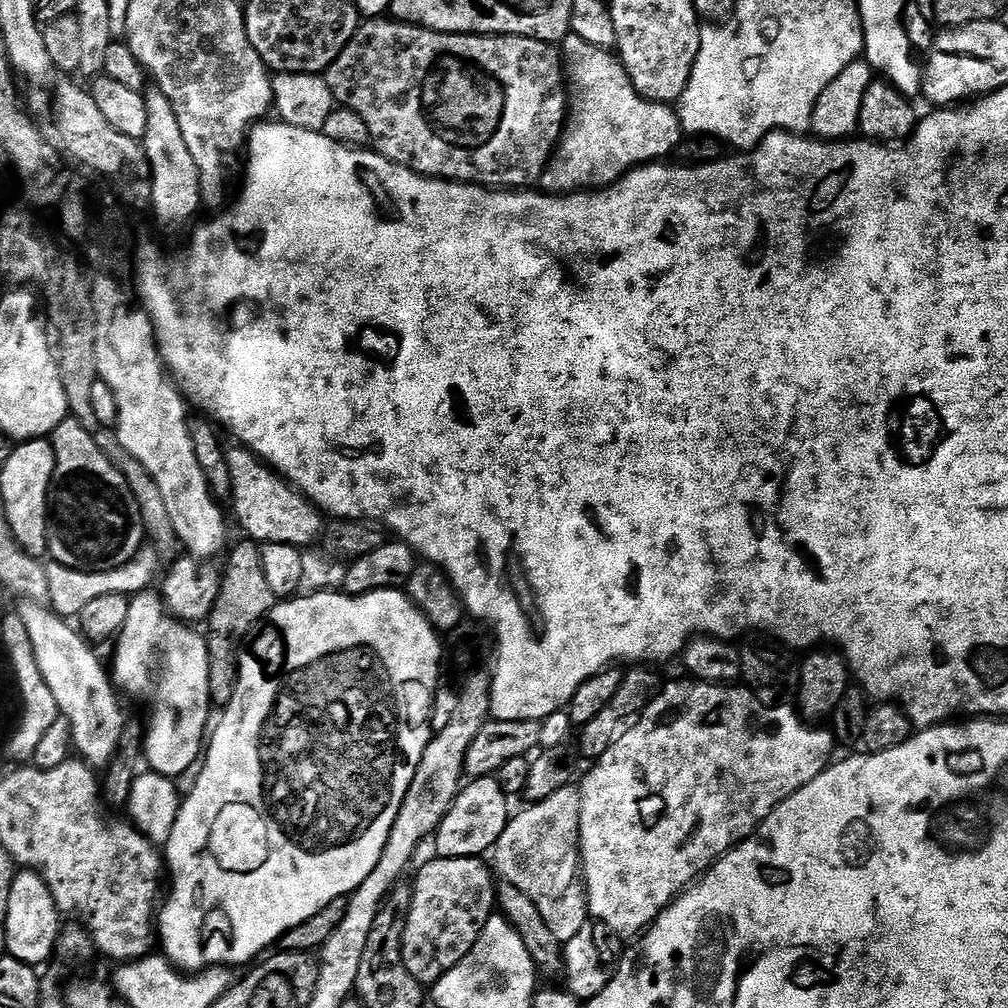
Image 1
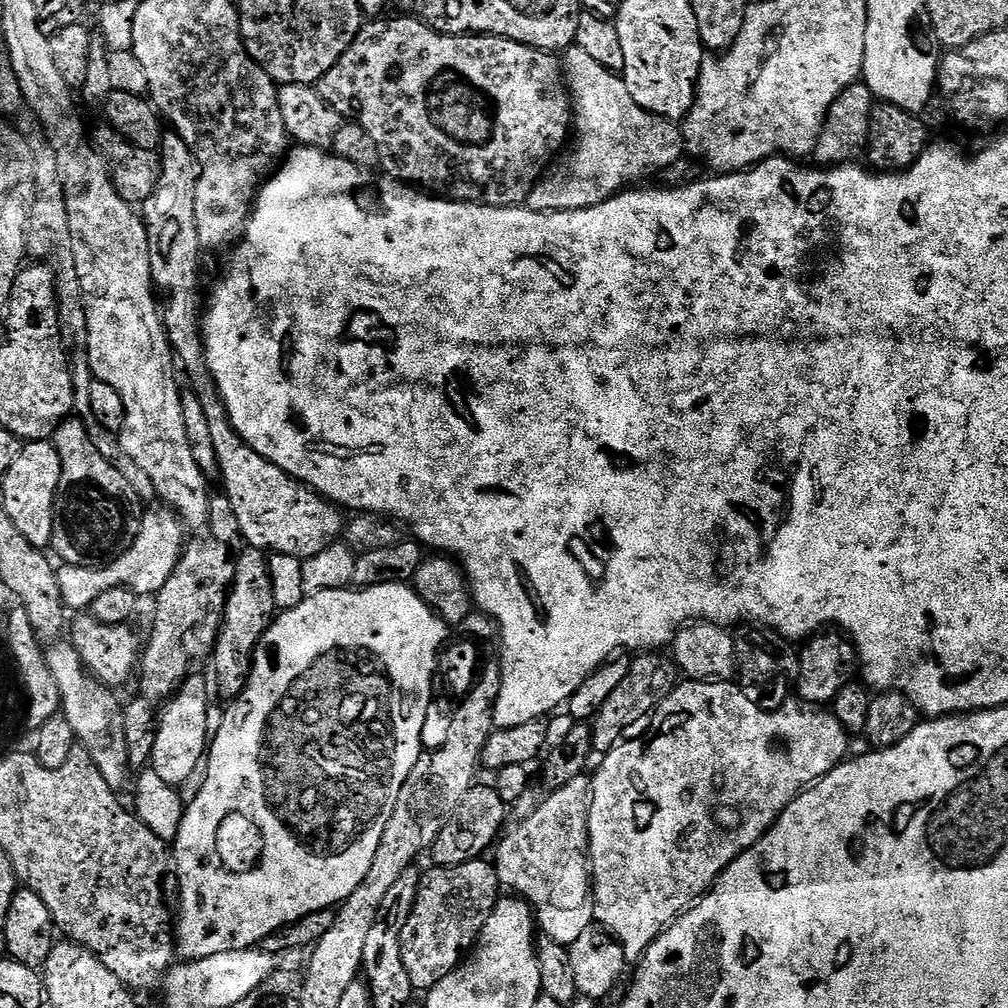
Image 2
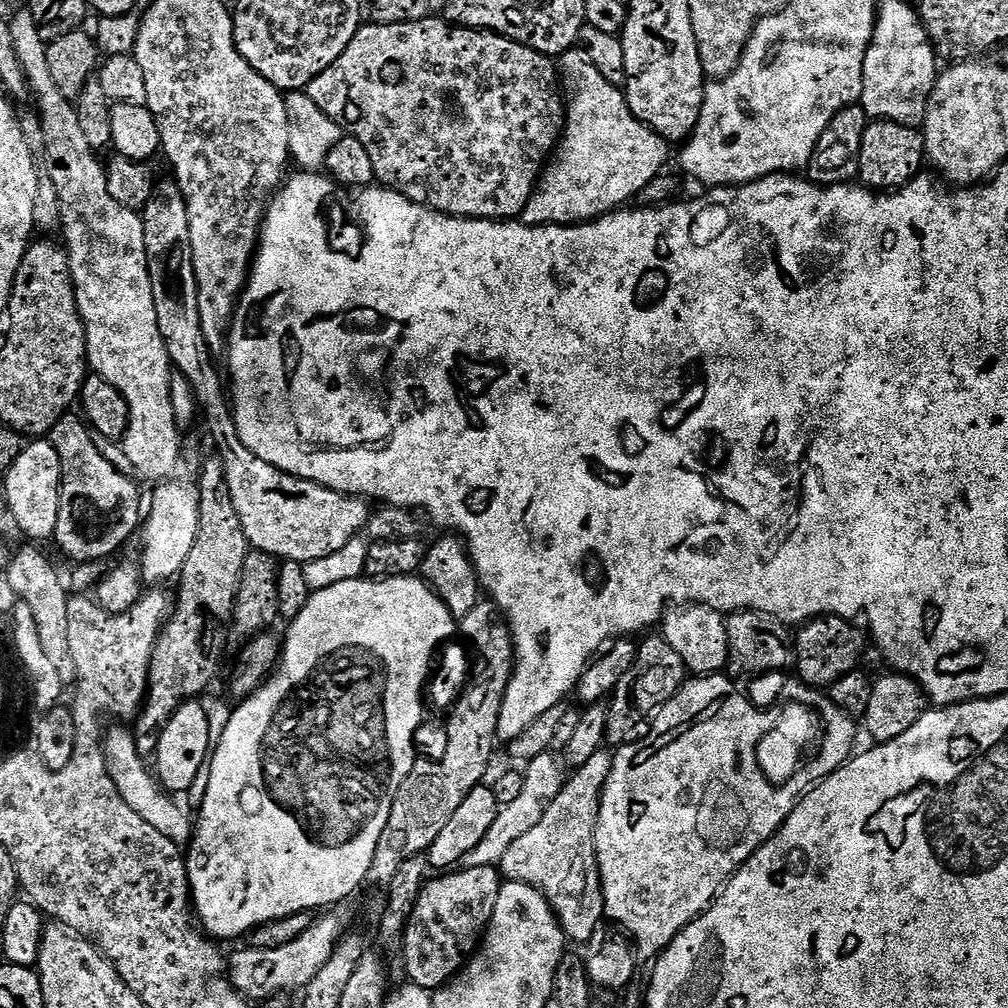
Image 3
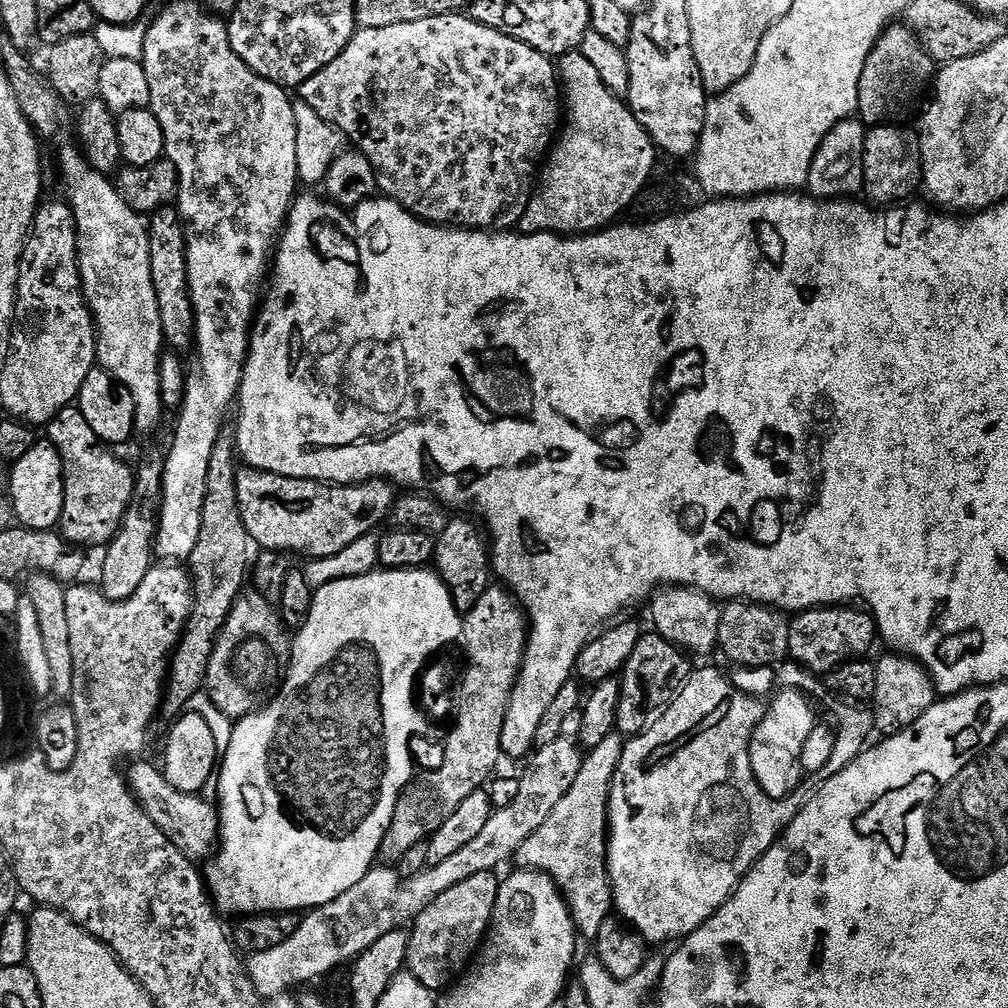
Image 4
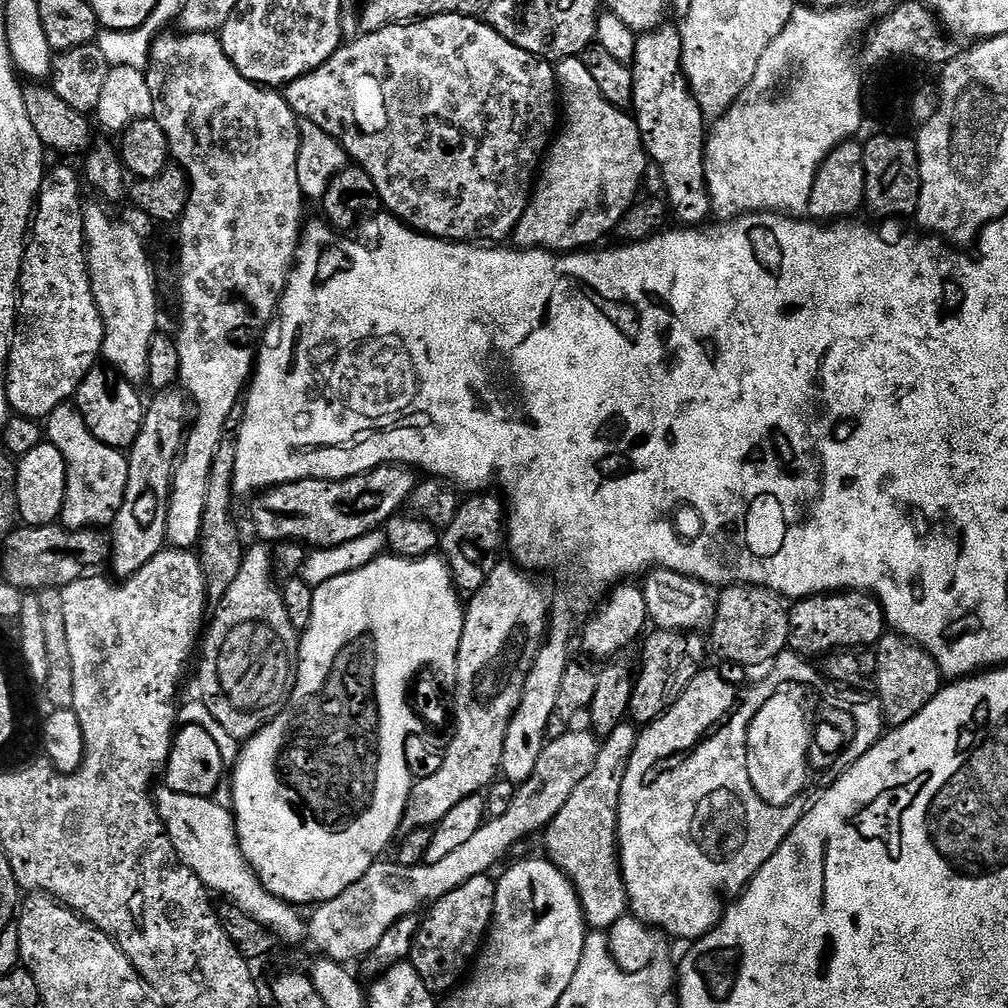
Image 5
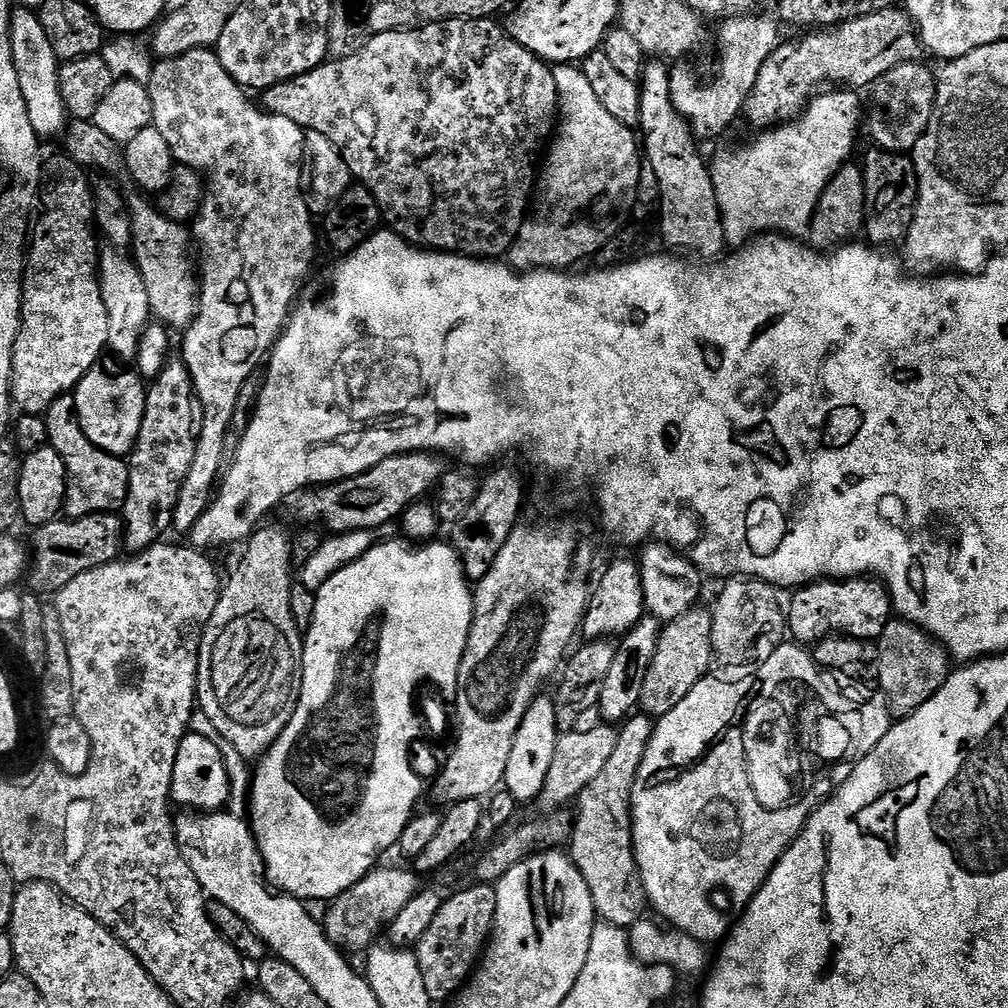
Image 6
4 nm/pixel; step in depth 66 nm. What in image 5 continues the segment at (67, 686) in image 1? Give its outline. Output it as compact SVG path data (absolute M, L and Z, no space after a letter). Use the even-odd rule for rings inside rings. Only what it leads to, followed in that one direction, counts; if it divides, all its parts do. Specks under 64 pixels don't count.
M166 786L155 789L156 809L166 826L166 834L176 851L181 864L190 866L198 874L209 893L223 898L238 910L250 914L254 922L271 928L277 941L288 944L304 944L306 940L306 920L300 917L295 907L286 900L279 900L262 886L256 872L246 862L240 849L240 839L236 833L235 815L227 807L219 804L219 799L194 794L178 794Z

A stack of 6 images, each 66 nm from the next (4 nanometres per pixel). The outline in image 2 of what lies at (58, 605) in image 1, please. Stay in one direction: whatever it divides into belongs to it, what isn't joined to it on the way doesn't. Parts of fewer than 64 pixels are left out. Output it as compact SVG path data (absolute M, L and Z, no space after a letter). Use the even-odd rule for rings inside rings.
M167 506L152 508L140 517L140 529L132 539L132 543L119 556L102 564L90 566L74 566L61 563L56 568L58 580L58 594L62 594L65 609L80 614L91 609L94 598L106 594L106 590L128 588L141 597L155 597L166 584L167 579L174 574L180 556L183 555L186 545L185 525L179 516Z

